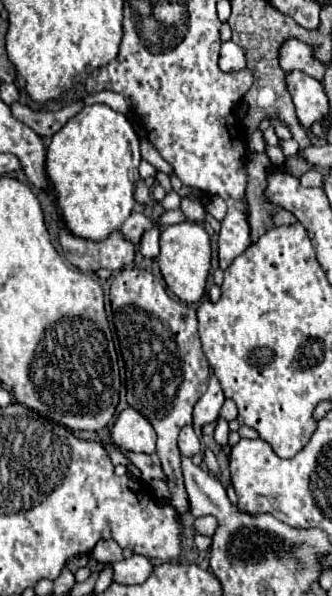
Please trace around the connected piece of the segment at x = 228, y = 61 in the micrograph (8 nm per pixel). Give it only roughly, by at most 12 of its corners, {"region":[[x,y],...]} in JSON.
{"region":[[224,42],[218,66],[222,72],[246,68],[242,48]]}

